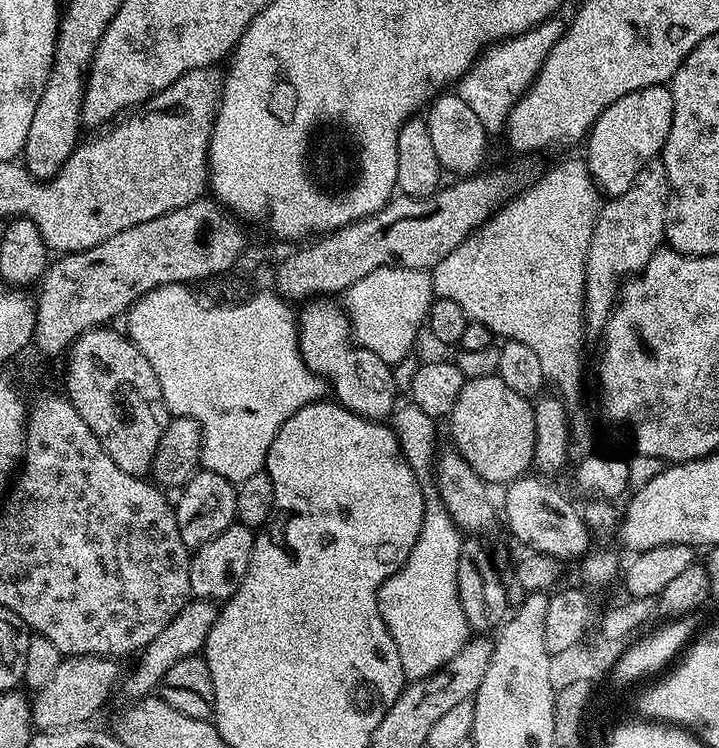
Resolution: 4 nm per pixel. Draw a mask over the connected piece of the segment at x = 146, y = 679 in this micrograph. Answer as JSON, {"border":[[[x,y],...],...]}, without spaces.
{"border":[[[199,598],[189,599],[182,610],[178,610],[178,614],[174,618],[174,622],[170,622],[170,626],[166,626],[166,630],[162,630],[162,634],[158,634],[158,638],[154,638],[154,642],[150,642],[139,653],[136,665],[132,668],[132,673],[125,675],[122,680],[122,692],[128,698],[141,698],[153,695],[159,689],[162,678],[166,674],[166,670],[170,670],[170,666],[175,666],[177,662],[182,662],[182,658],[190,658],[197,655],[203,649],[206,638],[210,634],[210,630],[216,621],[218,608],[211,600],[201,600]]]}

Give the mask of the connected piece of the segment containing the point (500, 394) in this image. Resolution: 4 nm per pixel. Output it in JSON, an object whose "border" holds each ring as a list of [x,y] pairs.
{"border":[[[500,375],[465,380],[458,402],[450,417],[455,451],[489,485],[507,486],[519,480],[533,467],[534,410],[533,401],[518,394],[502,382]]]}

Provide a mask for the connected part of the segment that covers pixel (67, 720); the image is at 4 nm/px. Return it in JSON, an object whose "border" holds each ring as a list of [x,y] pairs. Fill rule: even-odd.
{"border":[[[69,656],[61,659],[58,670],[51,675],[50,682],[42,686],[39,691],[31,697],[32,722],[41,732],[57,732],[63,728],[78,728],[89,723],[88,720],[108,699],[112,691],[117,691],[122,680],[120,672],[121,661],[111,656]]]}

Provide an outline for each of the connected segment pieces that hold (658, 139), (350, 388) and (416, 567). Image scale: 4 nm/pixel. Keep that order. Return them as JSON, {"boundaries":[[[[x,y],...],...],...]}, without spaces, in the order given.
{"boundaries":[[[[663,84],[634,90],[602,110],[586,137],[586,163],[596,186],[605,197],[626,194],[640,171],[663,153],[673,118],[672,89]]],[[[312,298],[298,312],[298,331],[300,334],[300,356],[304,365],[323,378],[330,385],[335,399],[341,408],[348,408],[367,420],[387,421],[397,407],[396,380],[392,377],[393,369],[378,354],[357,345],[353,335],[350,317],[343,307],[332,298]]],[[[432,498],[425,503],[422,530],[418,534],[418,542],[414,542],[414,550],[410,550],[410,558],[394,575],[386,578],[378,590],[378,610],[382,614],[382,622],[386,622],[386,630],[390,630],[390,638],[394,638],[394,646],[398,646],[398,658],[402,658],[402,670],[409,681],[421,680],[437,672],[462,646],[470,639],[470,629],[463,614],[462,602],[458,588],[458,560],[462,541],[459,526],[450,518],[439,499]]]]}

